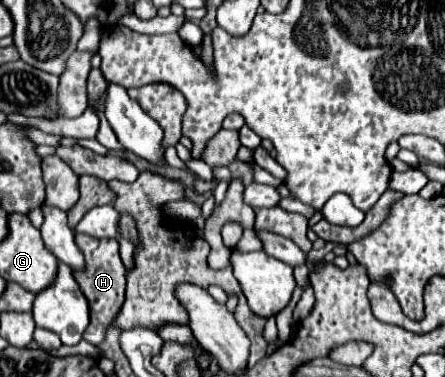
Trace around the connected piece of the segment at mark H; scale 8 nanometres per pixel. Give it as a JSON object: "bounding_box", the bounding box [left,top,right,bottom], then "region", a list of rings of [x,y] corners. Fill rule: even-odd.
{"bounding_box":[75,235,125,345],"region":[[[75,235],[77,247],[85,255],[85,271],[75,271],[75,279],[83,291],[83,295],[89,301],[91,309],[91,323],[85,329],[83,339],[91,345],[99,345],[105,341],[105,333],[111,327],[113,319],[117,317],[117,311],[121,311],[121,303],[125,301],[125,265],[119,257],[119,243],[117,239],[95,239],[89,235]]]}

